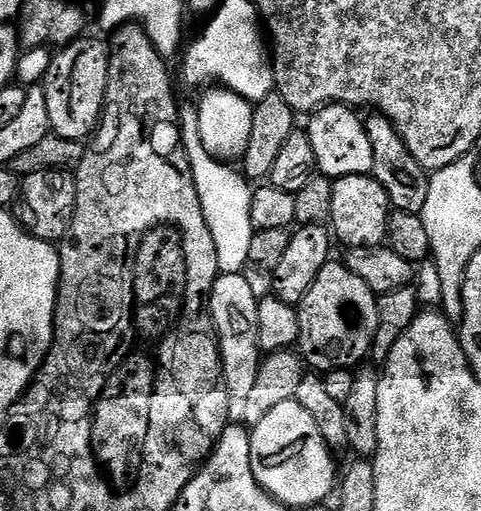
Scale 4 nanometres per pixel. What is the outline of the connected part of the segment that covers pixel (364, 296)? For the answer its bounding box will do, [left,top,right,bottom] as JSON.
[297,259,379,375]

